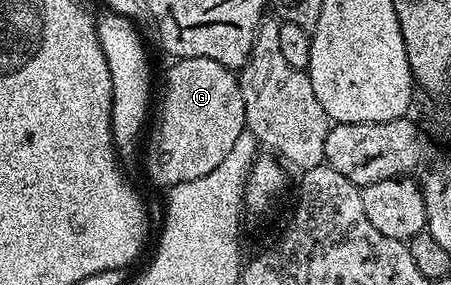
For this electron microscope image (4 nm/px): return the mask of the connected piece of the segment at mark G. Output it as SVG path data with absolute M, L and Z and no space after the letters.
M192 56L176 59L172 64L175 65L168 70L167 81L163 84L163 109L159 112L159 121L155 129L154 124L150 129L141 156L148 178L162 190L170 190L181 182L193 182L193 178L205 178L205 174L217 170L247 127L239 77L232 69L221 66L221 62L213 62L213 58Z

